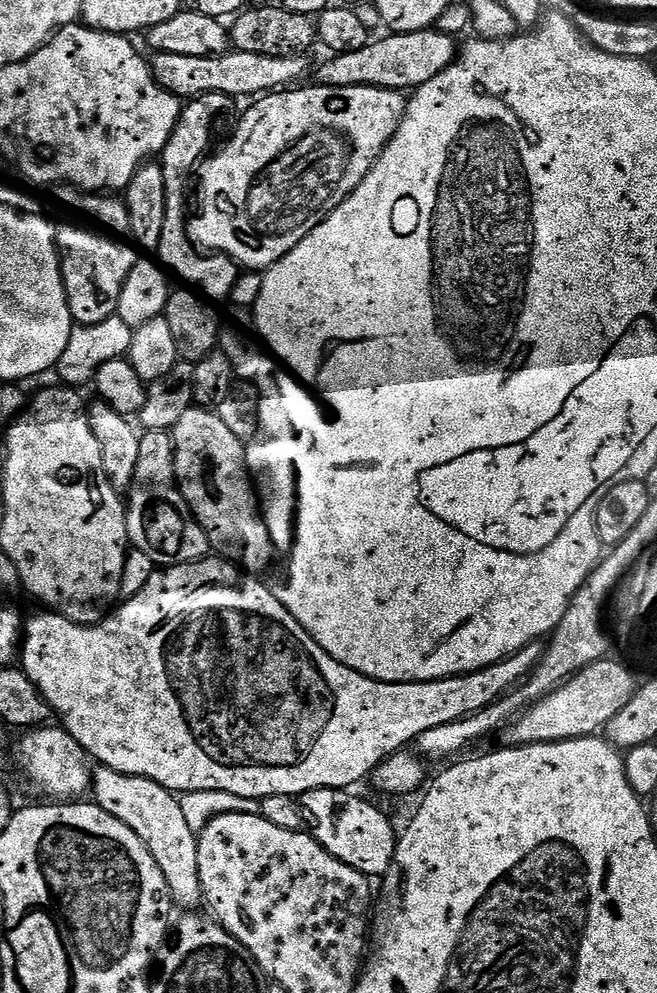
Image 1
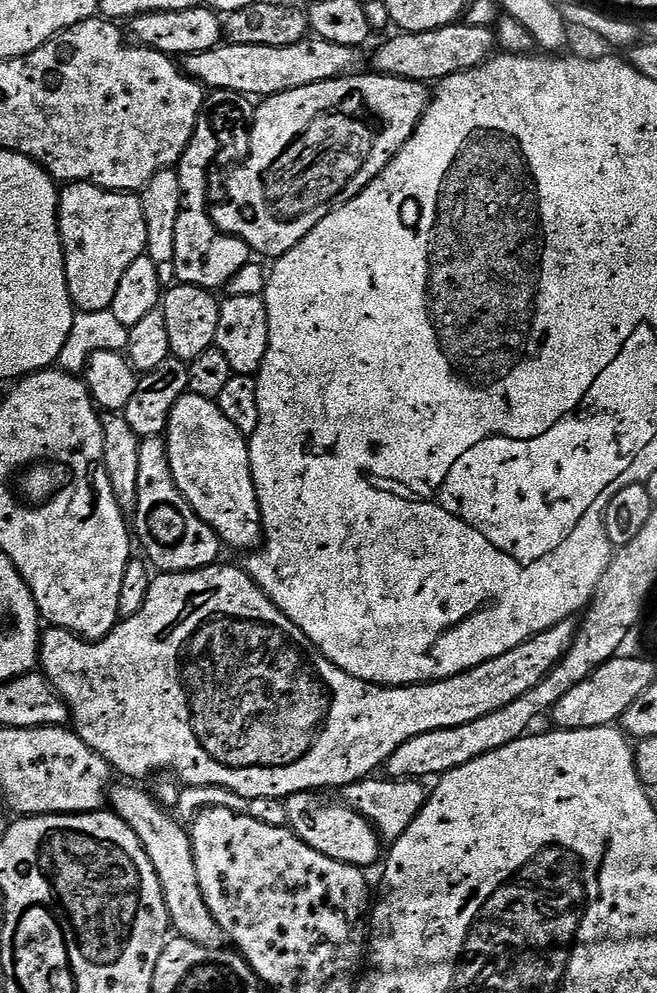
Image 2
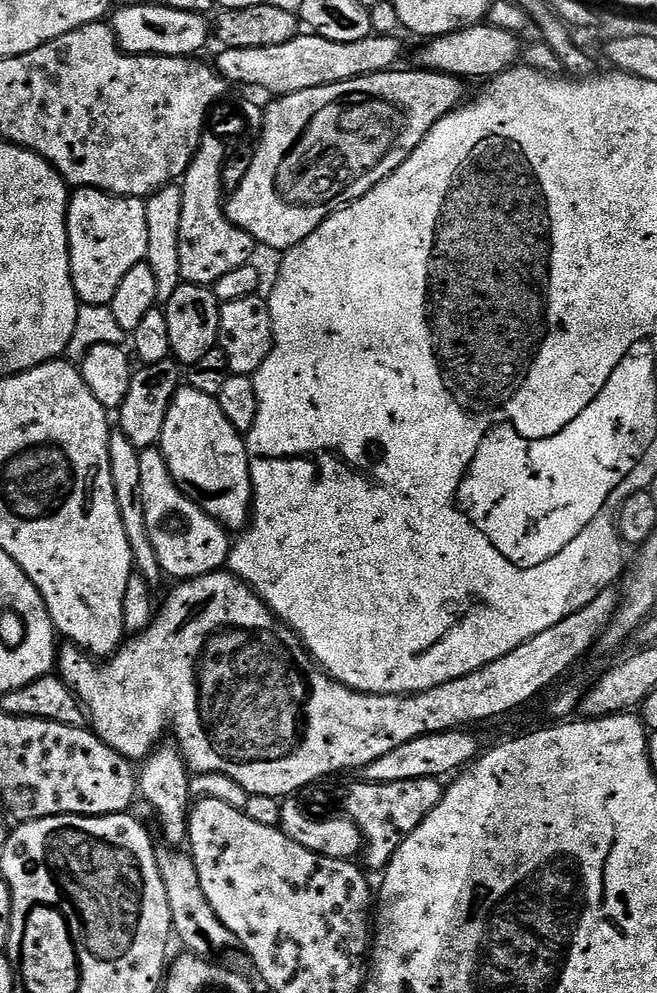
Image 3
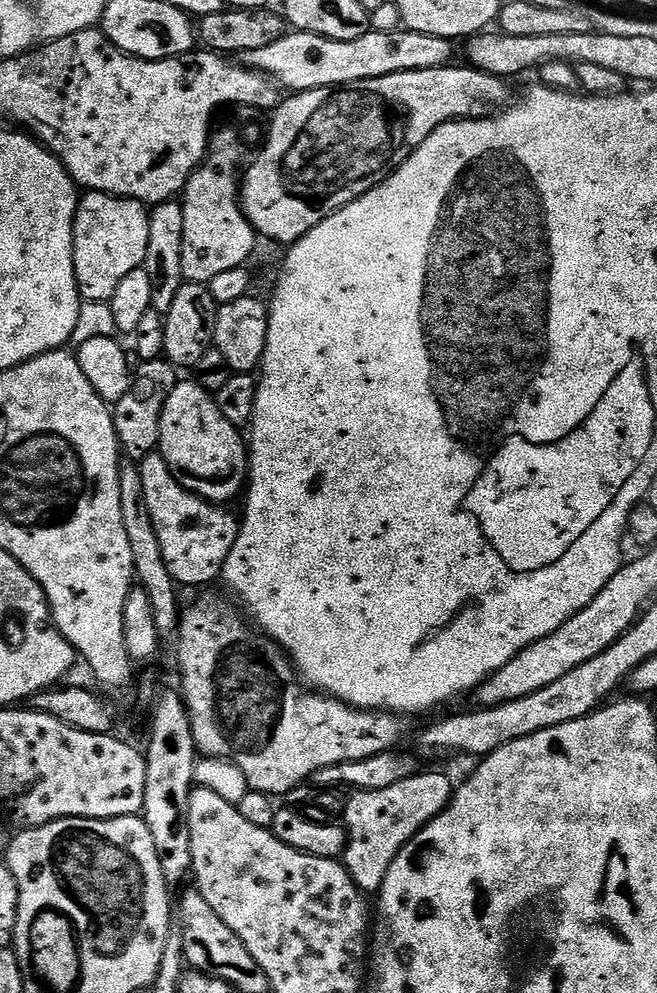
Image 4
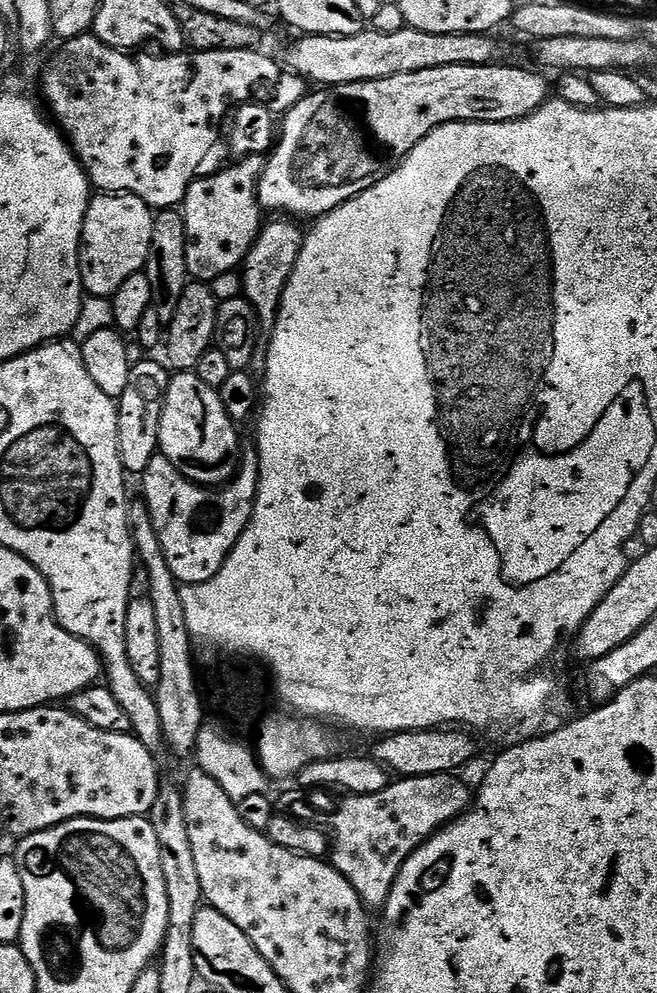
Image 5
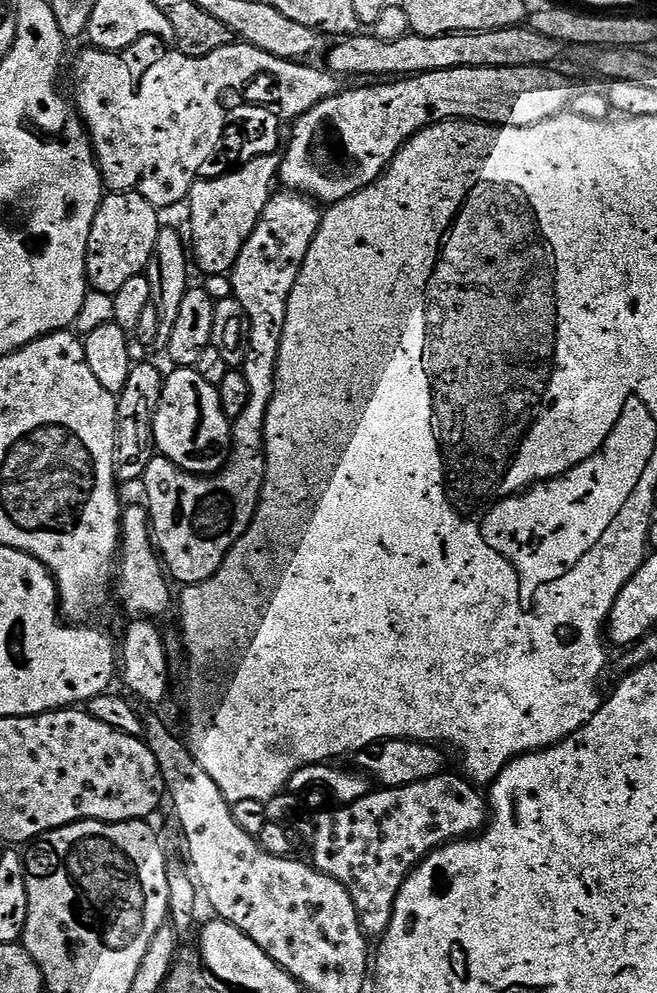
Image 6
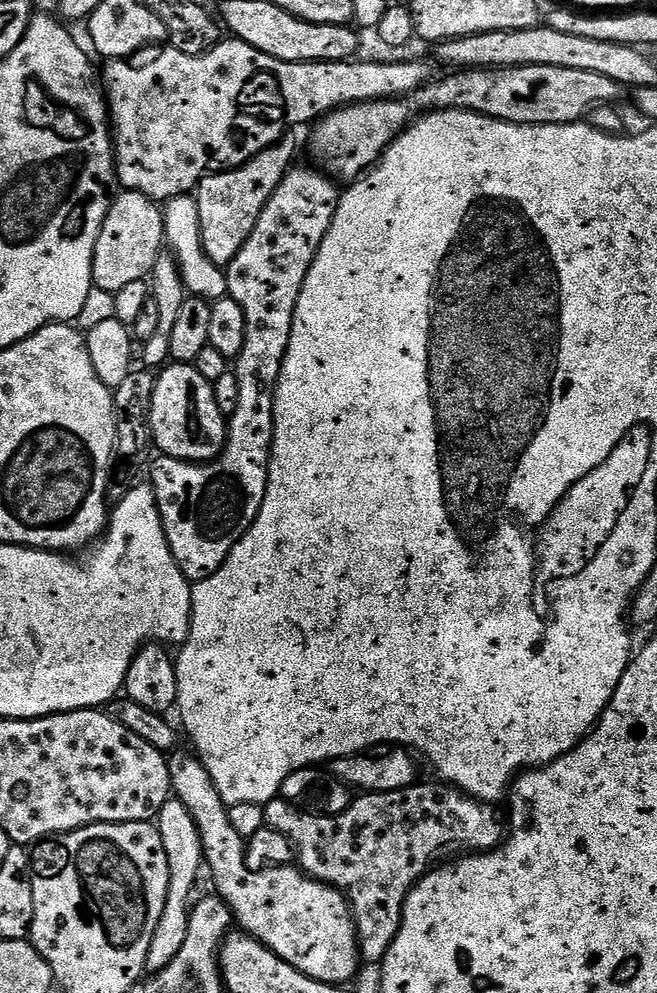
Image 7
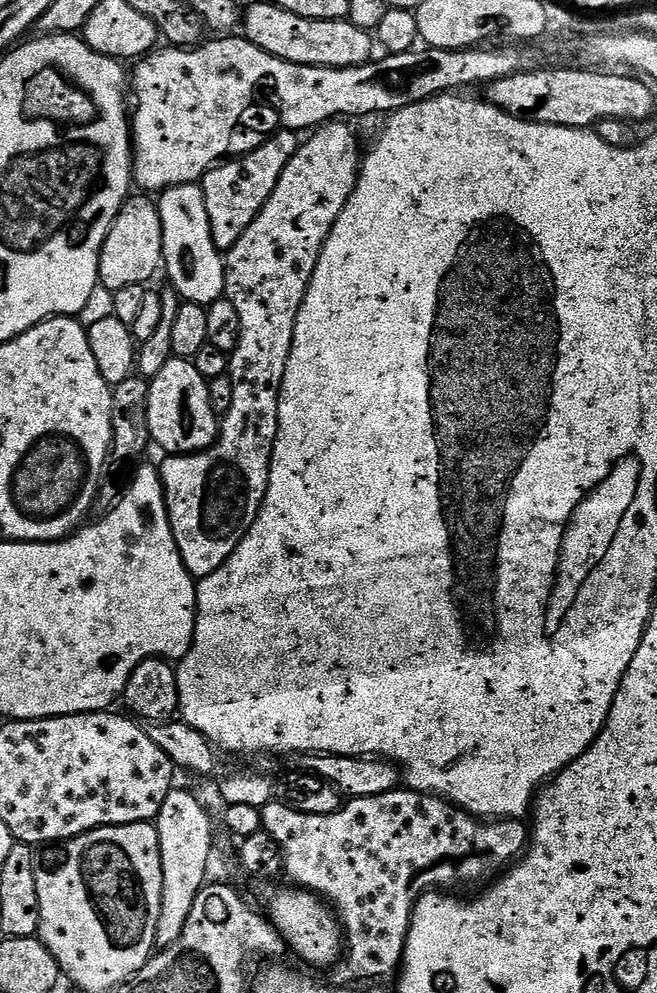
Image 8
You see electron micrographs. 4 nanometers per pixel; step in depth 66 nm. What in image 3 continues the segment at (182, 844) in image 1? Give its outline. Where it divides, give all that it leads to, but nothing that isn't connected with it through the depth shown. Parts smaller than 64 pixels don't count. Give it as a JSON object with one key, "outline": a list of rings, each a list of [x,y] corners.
{"outline":[[[180,850],[157,851],[156,861],[162,874],[162,882],[166,886],[166,898],[170,902],[172,930],[175,939],[184,943],[183,951],[203,960],[223,964],[237,970],[243,969],[246,956],[238,947],[234,934],[222,926],[218,914],[214,914],[214,906],[206,902],[206,894],[202,894],[202,882],[198,882],[198,870],[194,866],[191,855],[184,856]]]}

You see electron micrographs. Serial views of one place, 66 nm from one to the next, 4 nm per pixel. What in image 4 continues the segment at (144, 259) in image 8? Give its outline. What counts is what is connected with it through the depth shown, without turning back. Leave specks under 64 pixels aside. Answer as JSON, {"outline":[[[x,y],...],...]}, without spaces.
{"outline":[[[112,198],[105,201],[104,208],[98,209],[93,214],[92,224],[84,219],[79,221],[79,235],[88,236],[88,240],[78,238],[74,242],[74,274],[80,287],[81,297],[85,301],[111,301],[114,290],[118,290],[118,282],[122,282],[122,278],[126,278],[130,270],[141,267],[146,258],[146,246],[150,238],[149,209],[144,206],[137,207],[136,237],[133,240],[124,240],[128,232],[124,229],[123,214],[116,209],[117,201]]]}

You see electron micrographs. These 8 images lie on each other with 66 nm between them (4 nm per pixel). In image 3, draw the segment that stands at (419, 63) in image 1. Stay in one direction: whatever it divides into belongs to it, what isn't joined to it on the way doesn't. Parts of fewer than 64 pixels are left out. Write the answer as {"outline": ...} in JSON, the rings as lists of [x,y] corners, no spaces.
{"outline":[[[481,22],[452,32],[449,36],[433,36],[416,60],[421,69],[430,72],[441,72],[447,76],[457,77],[465,82],[480,80],[487,82],[493,76],[502,74],[513,67],[522,56],[522,40],[517,33],[510,30],[498,30],[493,24]]]}

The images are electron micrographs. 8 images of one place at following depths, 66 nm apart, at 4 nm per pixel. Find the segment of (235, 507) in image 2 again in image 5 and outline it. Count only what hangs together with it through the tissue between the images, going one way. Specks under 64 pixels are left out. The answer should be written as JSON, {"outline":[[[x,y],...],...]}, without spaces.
{"outline":[[[195,371],[176,372],[168,381],[160,419],[159,455],[165,456],[187,480],[205,486],[224,486],[236,477],[242,459],[237,425],[226,414],[217,389],[206,386]]]}

